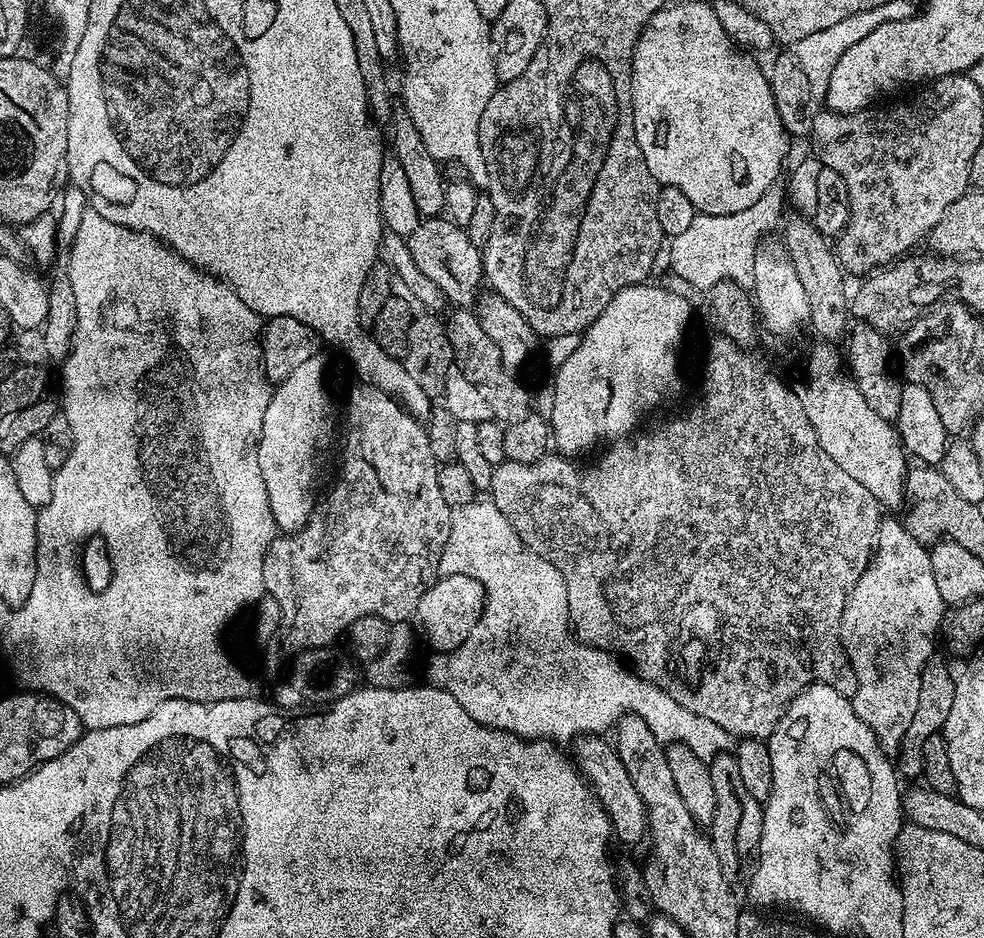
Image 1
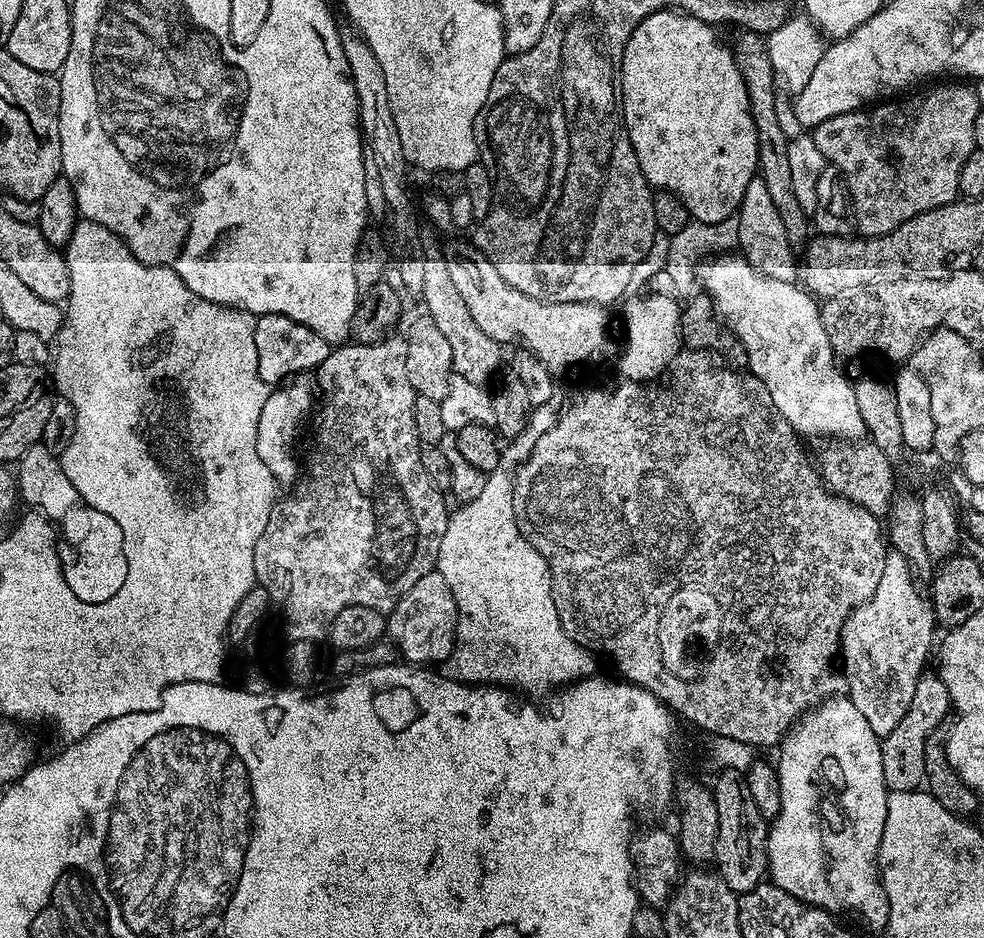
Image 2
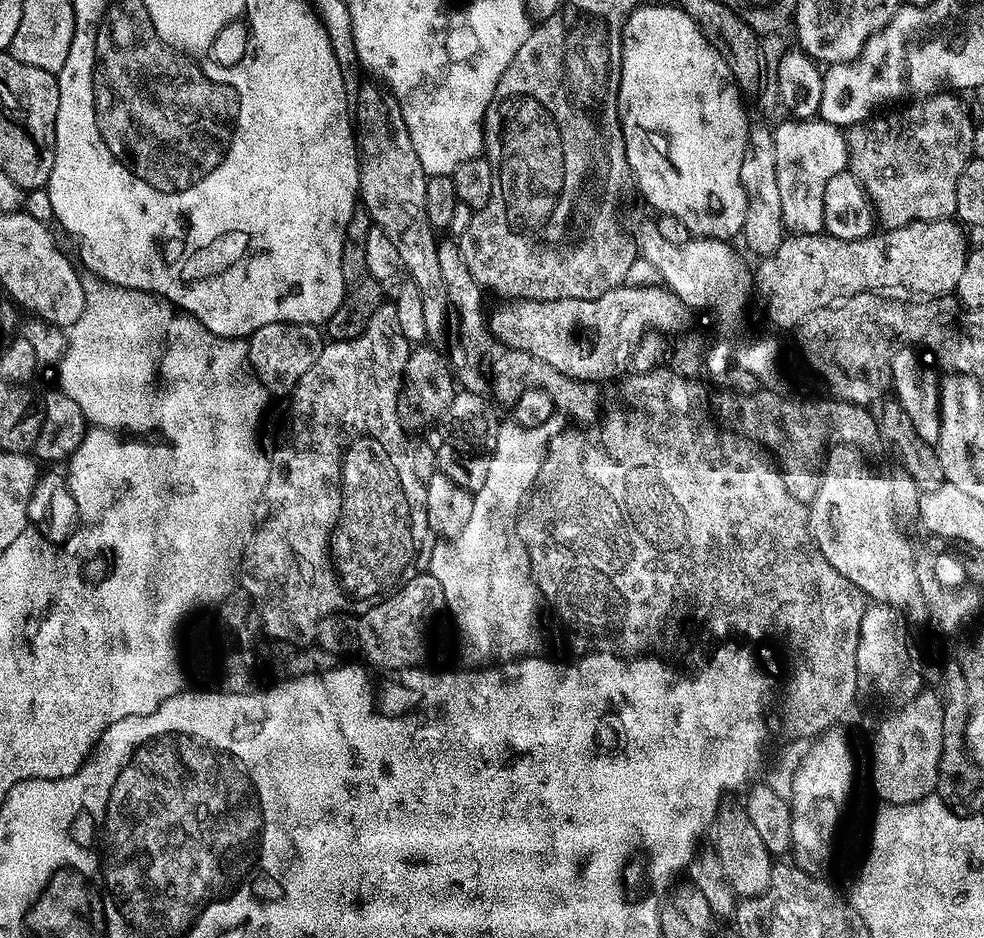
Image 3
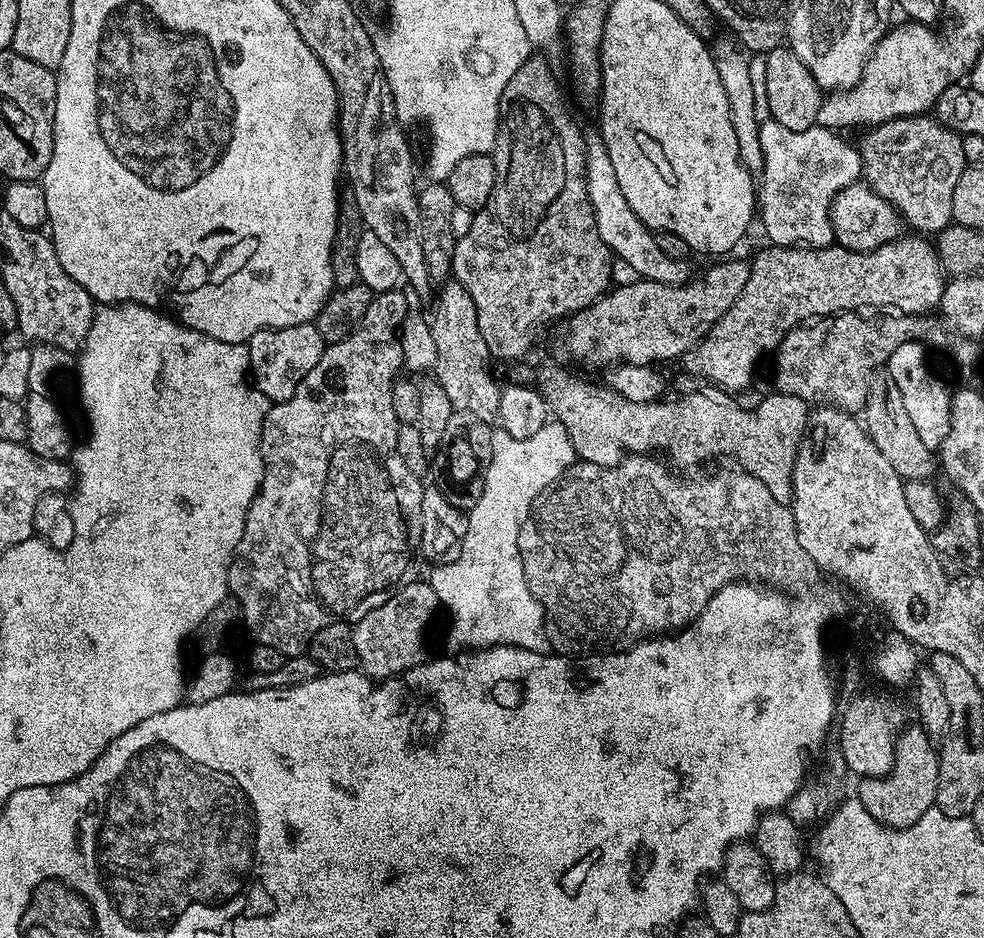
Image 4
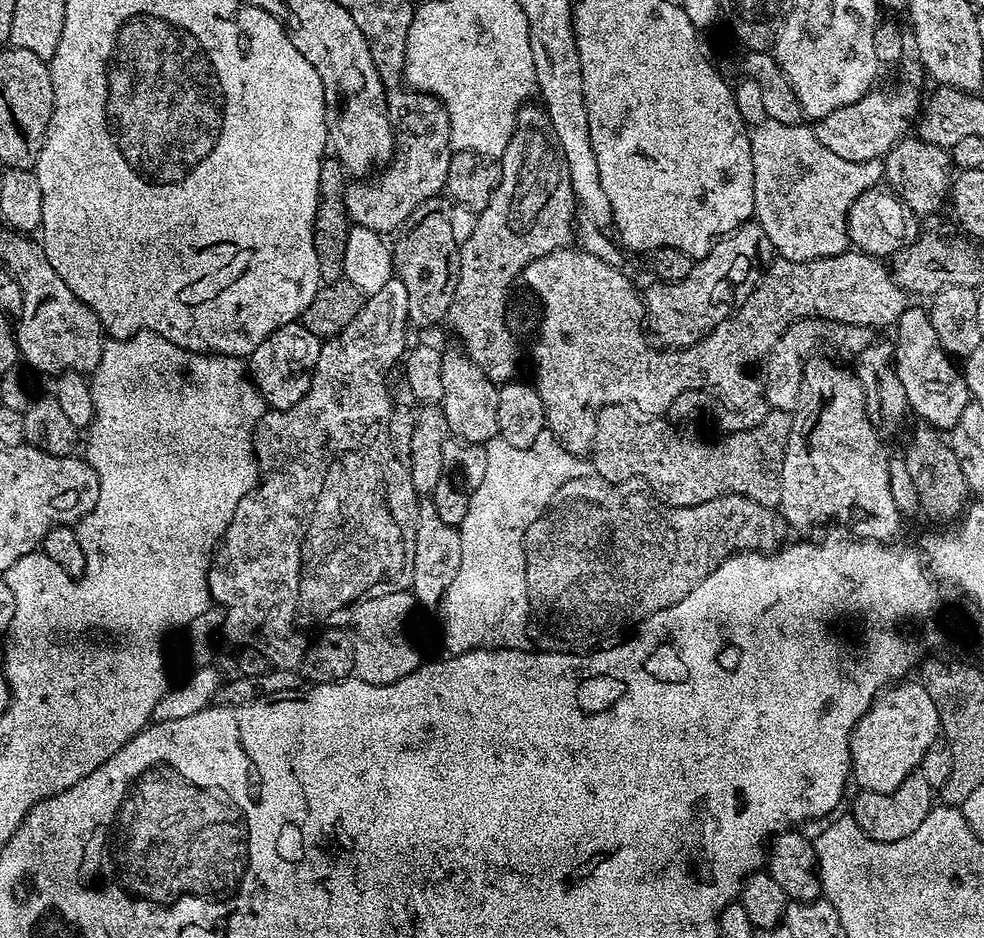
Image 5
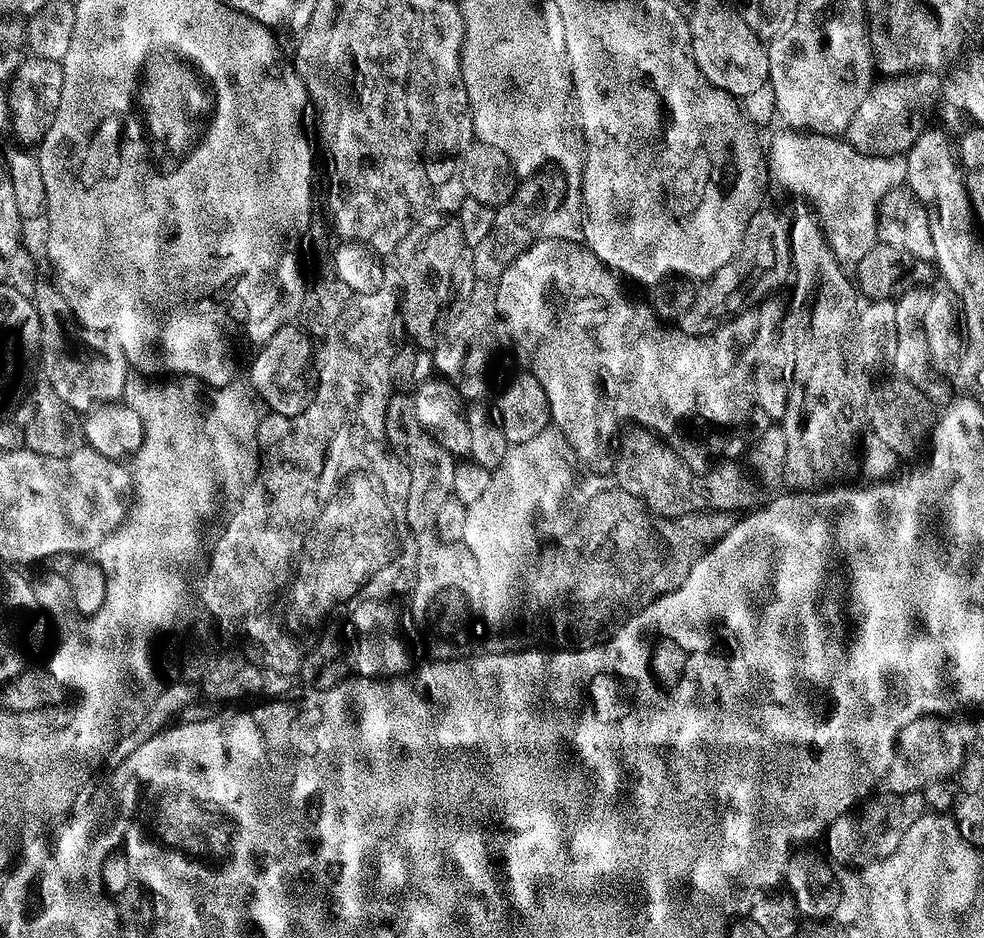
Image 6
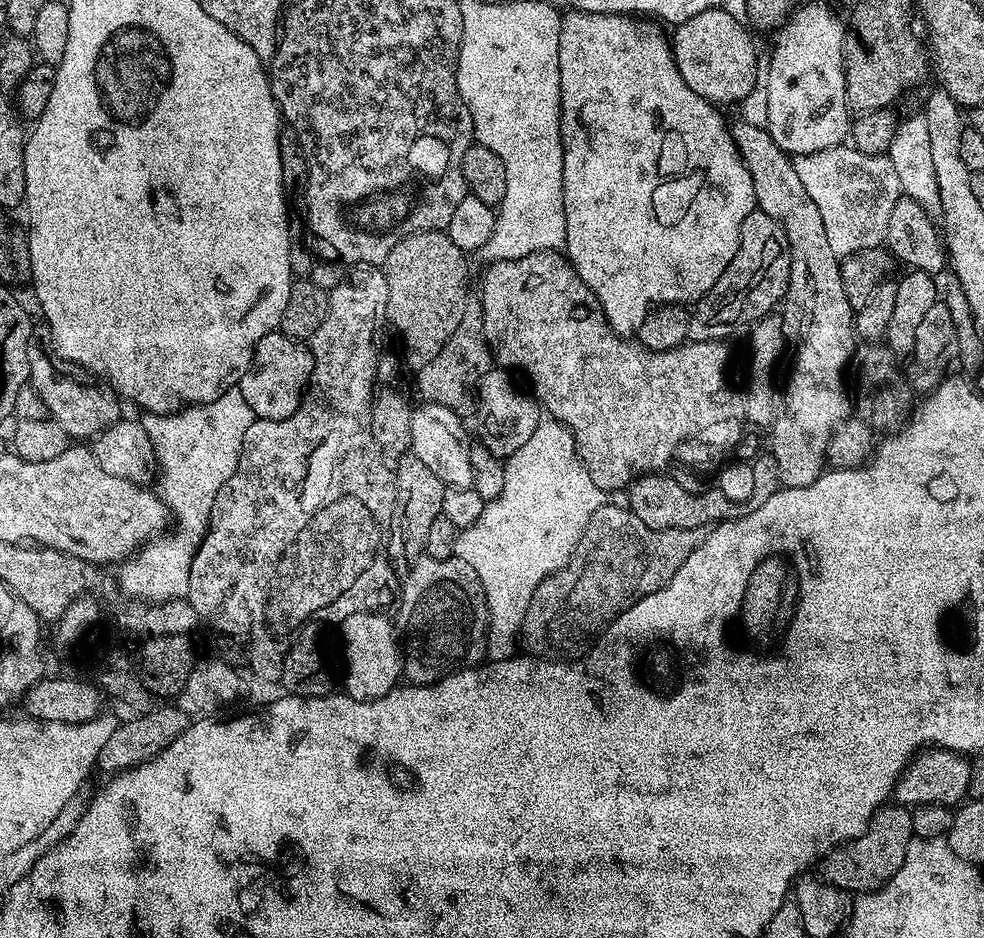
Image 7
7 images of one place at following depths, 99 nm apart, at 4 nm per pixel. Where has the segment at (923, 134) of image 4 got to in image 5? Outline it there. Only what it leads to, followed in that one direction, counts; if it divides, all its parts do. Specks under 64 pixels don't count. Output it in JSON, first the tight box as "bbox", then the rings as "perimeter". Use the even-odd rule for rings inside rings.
{"bbox":[882,138,954,218],"perimeter":[[[903,138],[889,149],[882,163],[887,187],[899,196],[901,202],[910,206],[917,217],[925,218],[931,212],[938,211],[943,204],[945,207],[950,196],[950,181],[954,176],[954,165],[947,147],[919,138]]]}

